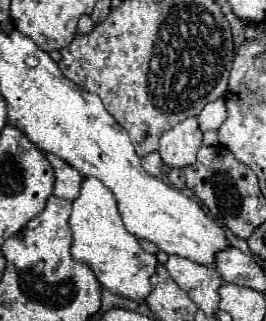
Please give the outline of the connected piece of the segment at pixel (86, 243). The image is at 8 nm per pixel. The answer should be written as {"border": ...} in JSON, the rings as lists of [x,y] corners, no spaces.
{"border":[[[93,176],[83,178],[81,192],[71,206],[73,206],[71,218],[69,218],[69,228],[73,234],[71,256],[77,262],[87,264],[103,288],[115,294],[121,294],[125,298],[143,302],[147,294],[151,292],[149,278],[157,268],[157,258],[145,252],[139,246],[137,238],[131,232],[127,232],[117,212],[117,204],[111,190]]]}

